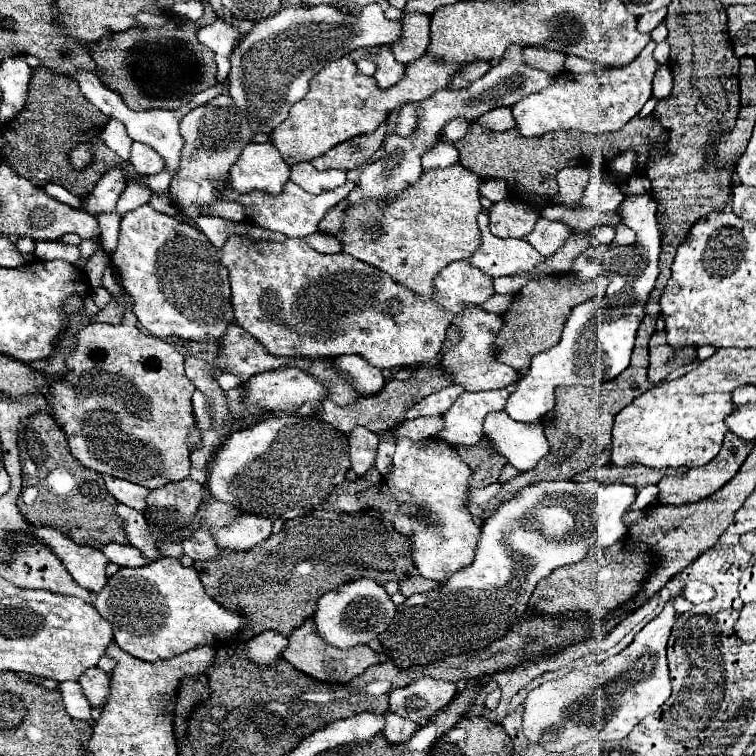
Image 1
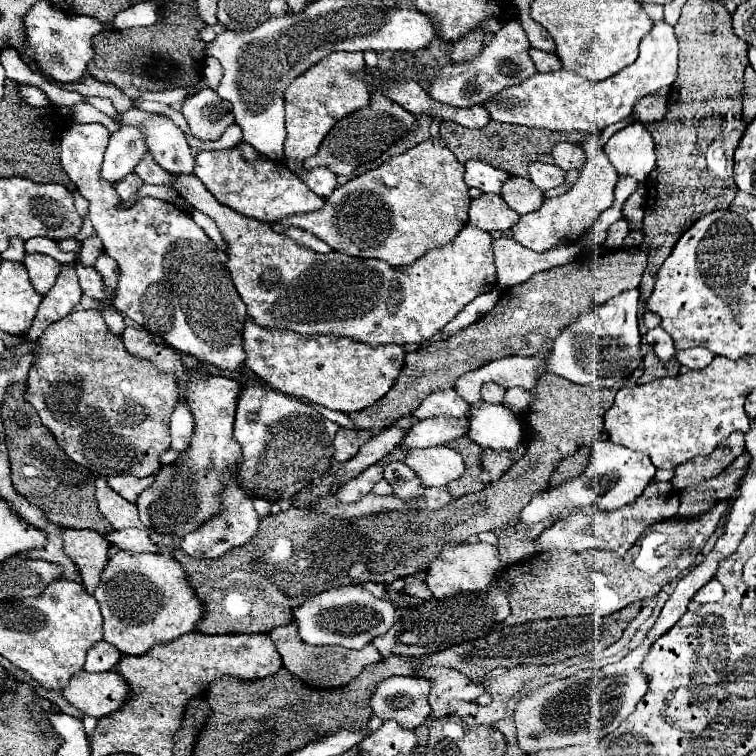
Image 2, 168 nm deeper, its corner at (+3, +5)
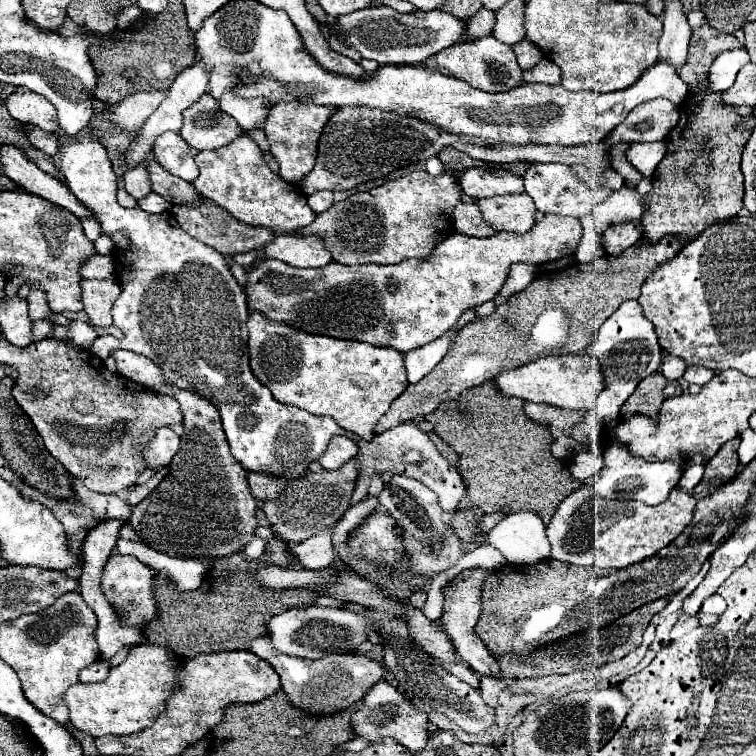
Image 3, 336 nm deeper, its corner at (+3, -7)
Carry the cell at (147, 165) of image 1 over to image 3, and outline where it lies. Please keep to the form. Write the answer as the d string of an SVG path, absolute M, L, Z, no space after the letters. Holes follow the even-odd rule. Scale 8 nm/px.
M138 166L138 168L132 168L132 170L126 170L124 172L124 188L130 196L134 196L136 200L148 196L152 192L150 188L150 180L148 180L148 172L144 166Z

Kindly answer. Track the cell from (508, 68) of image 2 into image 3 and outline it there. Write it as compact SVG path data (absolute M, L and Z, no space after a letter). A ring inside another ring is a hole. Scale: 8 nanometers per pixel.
M484 36L482 40L468 40L456 46L448 46L436 54L436 64L442 70L448 70L448 74L486 92L506 92L522 84L522 68L514 58L512 46L502 44L494 36Z

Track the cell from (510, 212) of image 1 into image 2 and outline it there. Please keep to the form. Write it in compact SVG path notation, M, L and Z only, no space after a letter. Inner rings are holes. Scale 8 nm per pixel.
M482 194L470 202L468 224L474 224L486 232L506 232L518 224L520 216L498 194Z

